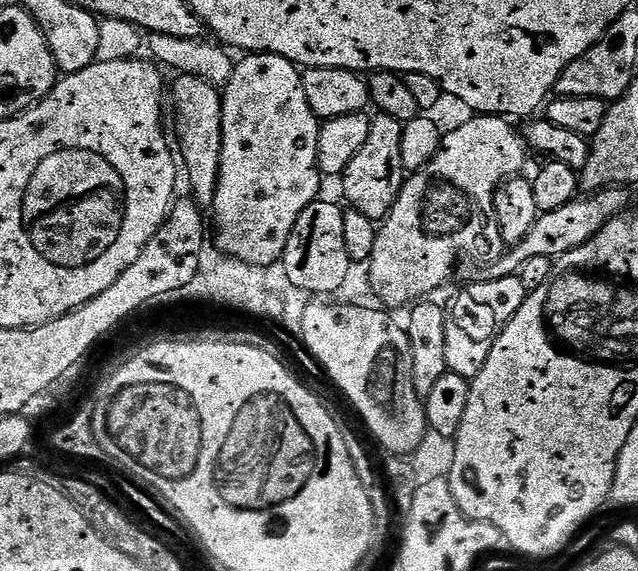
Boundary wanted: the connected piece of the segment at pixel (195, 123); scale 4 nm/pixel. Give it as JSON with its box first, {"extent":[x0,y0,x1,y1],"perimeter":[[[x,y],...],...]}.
{"extent":[170,74,224,209],"perimeter":[[[177,74],[174,79],[176,80],[174,80],[173,83],[171,80],[170,83],[170,103],[172,99],[173,105],[176,106],[176,139],[174,135],[174,143],[178,148],[178,159],[182,164],[183,174],[184,171],[188,174],[188,183],[192,186],[192,191],[190,191],[191,198],[195,199],[196,202],[200,204],[201,208],[208,209],[211,208],[214,197],[216,196],[216,186],[218,185],[218,177],[220,176],[220,154],[222,153],[222,141],[224,140],[222,137],[222,105],[224,104],[222,91],[219,86],[211,84],[210,81],[206,81],[200,76]]]}

